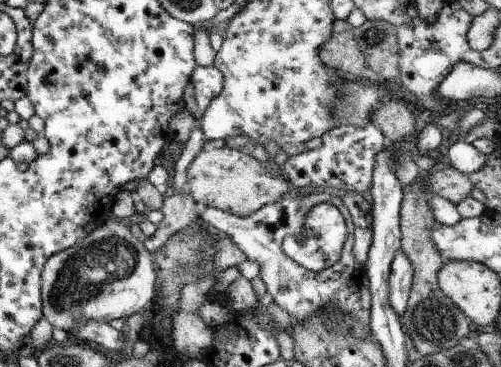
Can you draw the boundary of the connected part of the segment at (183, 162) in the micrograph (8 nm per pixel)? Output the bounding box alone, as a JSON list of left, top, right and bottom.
[173,120,206,193]

